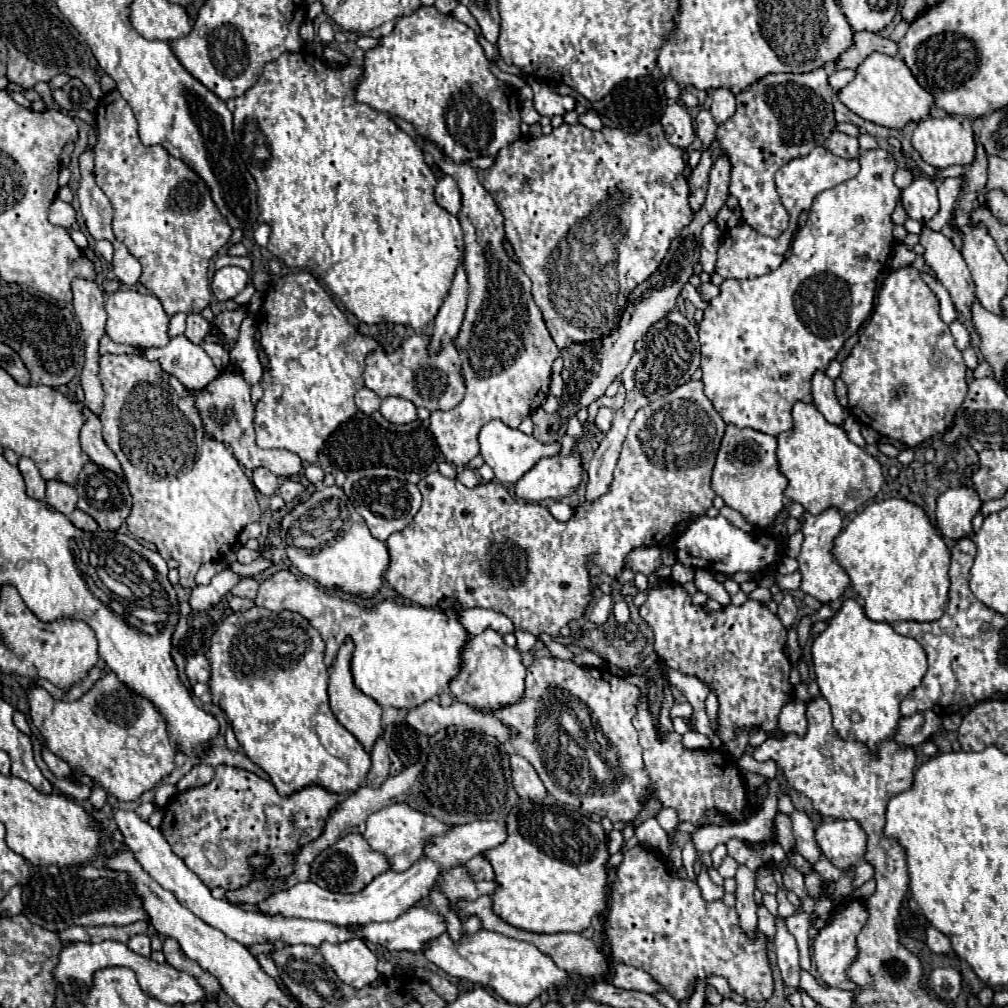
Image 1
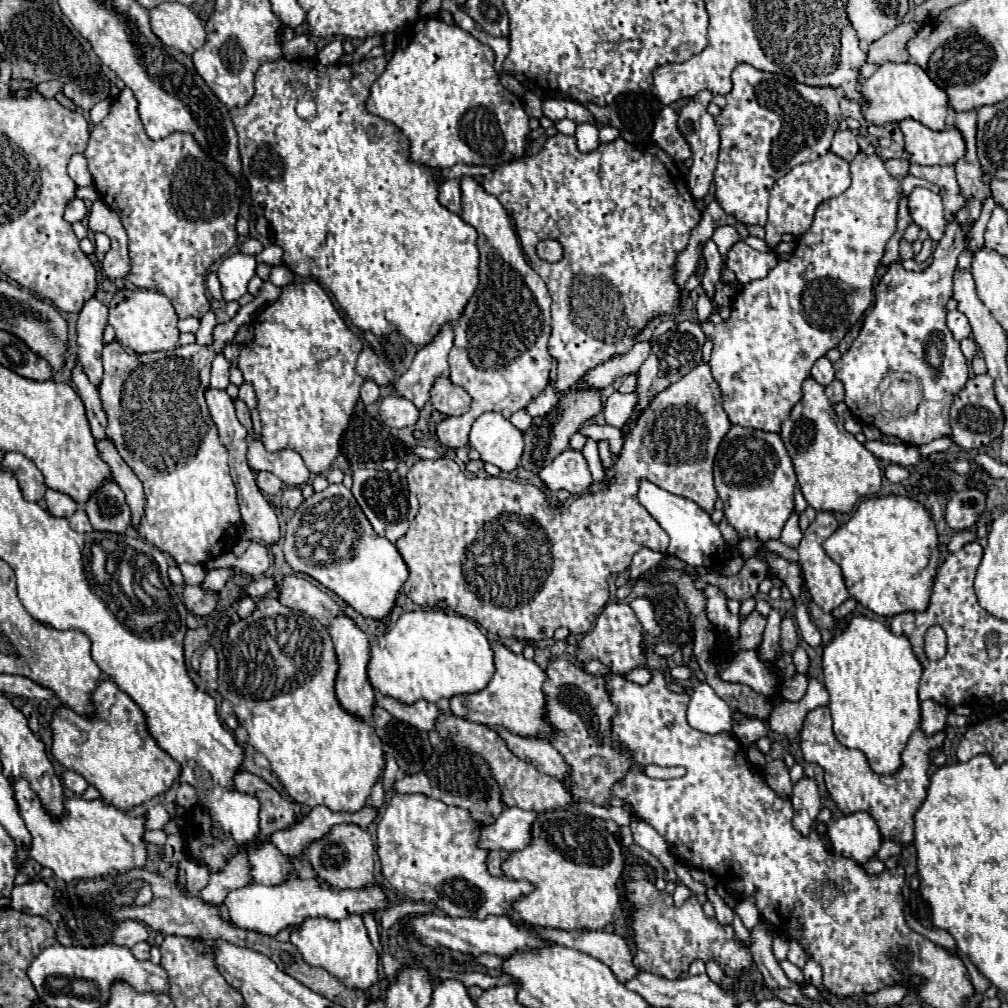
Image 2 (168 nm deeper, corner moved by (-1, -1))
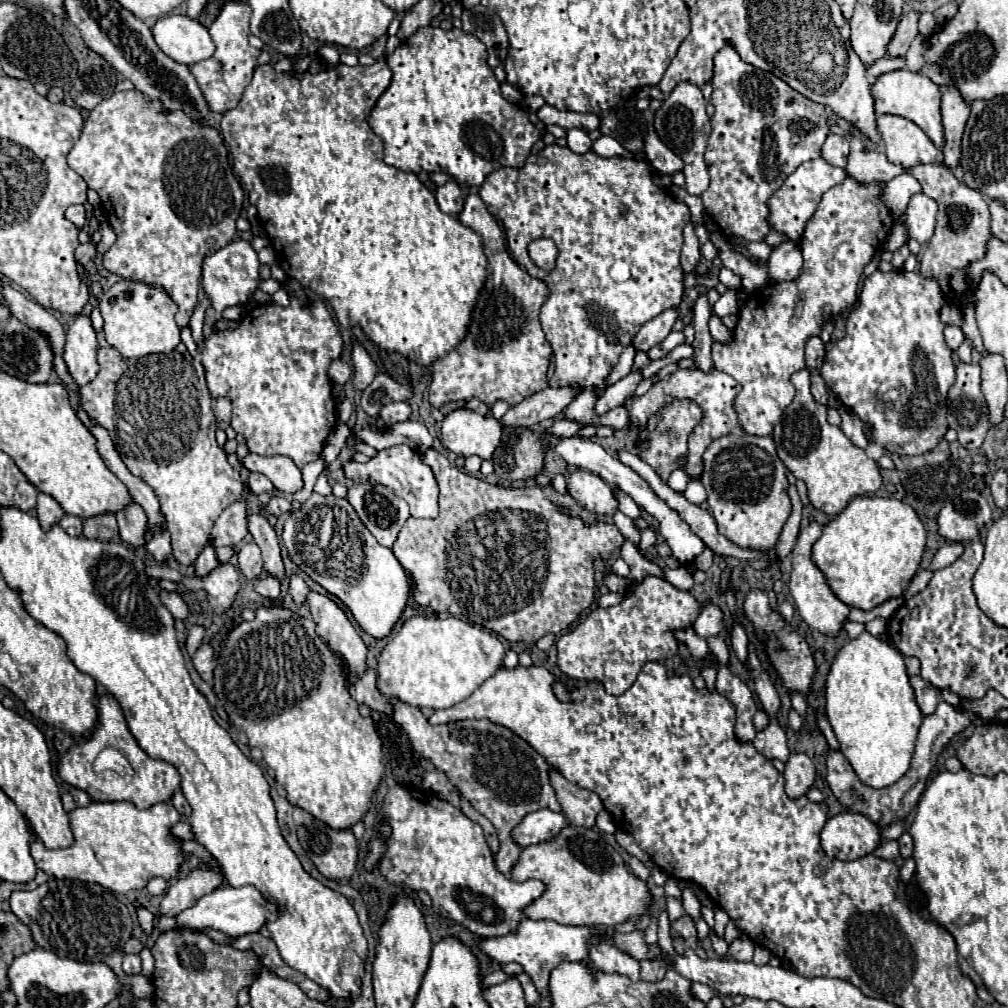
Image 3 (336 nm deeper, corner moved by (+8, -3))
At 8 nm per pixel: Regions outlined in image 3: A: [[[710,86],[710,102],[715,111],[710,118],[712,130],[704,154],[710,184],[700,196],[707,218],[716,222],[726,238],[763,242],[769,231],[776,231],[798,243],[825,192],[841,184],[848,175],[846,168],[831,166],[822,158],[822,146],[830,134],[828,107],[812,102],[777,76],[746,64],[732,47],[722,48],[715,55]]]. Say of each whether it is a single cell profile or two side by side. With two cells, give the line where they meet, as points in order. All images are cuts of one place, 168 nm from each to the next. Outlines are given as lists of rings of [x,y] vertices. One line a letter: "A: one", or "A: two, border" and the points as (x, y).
A: two, border (821, 157), (803, 161), (768, 198), (766, 201), (767, 213), (765, 218), (772, 230)

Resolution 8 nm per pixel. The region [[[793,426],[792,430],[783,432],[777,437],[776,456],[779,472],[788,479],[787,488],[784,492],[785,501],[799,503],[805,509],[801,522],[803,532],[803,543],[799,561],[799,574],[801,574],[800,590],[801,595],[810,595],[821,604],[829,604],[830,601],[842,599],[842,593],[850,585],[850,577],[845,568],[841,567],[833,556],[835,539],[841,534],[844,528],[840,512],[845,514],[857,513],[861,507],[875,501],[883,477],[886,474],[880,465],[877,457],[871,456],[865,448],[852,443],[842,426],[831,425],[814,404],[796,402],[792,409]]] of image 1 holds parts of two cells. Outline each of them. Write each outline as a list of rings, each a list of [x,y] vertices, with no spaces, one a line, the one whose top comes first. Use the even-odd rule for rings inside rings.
[[[796,402],[792,418],[792,430],[777,437],[779,472],[788,479],[785,501],[801,504],[811,515],[828,507],[851,514],[879,497],[875,495],[881,491],[886,474],[877,457],[852,443],[842,426],[831,425],[814,404]]]
[[[828,507],[819,515],[803,513],[801,531],[803,532],[803,543],[799,561],[799,574],[801,574],[800,590],[801,595],[810,595],[821,604],[829,604],[830,601],[842,599],[842,593],[850,585],[850,577],[845,568],[841,567],[833,556],[835,539],[841,534],[844,528],[840,510],[835,507]]]

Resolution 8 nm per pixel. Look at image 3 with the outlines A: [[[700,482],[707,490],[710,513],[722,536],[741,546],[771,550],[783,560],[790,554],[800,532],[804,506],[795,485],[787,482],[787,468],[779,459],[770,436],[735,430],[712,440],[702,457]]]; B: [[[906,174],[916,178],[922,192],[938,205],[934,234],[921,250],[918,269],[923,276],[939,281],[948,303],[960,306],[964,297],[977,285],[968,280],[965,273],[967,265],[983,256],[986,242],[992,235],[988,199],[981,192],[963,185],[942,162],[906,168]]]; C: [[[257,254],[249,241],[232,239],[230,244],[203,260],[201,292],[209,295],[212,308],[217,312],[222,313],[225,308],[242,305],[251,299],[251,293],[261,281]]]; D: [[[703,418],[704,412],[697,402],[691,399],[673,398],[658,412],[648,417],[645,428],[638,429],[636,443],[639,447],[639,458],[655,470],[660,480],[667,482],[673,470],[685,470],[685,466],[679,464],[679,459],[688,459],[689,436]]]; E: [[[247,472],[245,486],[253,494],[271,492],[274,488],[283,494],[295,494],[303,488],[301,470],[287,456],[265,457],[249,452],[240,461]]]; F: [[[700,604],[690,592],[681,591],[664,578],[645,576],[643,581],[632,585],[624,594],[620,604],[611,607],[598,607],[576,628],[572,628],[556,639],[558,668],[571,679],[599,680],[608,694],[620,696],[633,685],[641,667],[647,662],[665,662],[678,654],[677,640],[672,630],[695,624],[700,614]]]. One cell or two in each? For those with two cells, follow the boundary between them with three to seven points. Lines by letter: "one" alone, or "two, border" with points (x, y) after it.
A: two, border (790, 484), (787, 493), (791, 501), (791, 511), (784, 521), (774, 547)
B: one
C: one
D: one
E: two, border (247, 473), (250, 471), (262, 473), (274, 487)
F: one

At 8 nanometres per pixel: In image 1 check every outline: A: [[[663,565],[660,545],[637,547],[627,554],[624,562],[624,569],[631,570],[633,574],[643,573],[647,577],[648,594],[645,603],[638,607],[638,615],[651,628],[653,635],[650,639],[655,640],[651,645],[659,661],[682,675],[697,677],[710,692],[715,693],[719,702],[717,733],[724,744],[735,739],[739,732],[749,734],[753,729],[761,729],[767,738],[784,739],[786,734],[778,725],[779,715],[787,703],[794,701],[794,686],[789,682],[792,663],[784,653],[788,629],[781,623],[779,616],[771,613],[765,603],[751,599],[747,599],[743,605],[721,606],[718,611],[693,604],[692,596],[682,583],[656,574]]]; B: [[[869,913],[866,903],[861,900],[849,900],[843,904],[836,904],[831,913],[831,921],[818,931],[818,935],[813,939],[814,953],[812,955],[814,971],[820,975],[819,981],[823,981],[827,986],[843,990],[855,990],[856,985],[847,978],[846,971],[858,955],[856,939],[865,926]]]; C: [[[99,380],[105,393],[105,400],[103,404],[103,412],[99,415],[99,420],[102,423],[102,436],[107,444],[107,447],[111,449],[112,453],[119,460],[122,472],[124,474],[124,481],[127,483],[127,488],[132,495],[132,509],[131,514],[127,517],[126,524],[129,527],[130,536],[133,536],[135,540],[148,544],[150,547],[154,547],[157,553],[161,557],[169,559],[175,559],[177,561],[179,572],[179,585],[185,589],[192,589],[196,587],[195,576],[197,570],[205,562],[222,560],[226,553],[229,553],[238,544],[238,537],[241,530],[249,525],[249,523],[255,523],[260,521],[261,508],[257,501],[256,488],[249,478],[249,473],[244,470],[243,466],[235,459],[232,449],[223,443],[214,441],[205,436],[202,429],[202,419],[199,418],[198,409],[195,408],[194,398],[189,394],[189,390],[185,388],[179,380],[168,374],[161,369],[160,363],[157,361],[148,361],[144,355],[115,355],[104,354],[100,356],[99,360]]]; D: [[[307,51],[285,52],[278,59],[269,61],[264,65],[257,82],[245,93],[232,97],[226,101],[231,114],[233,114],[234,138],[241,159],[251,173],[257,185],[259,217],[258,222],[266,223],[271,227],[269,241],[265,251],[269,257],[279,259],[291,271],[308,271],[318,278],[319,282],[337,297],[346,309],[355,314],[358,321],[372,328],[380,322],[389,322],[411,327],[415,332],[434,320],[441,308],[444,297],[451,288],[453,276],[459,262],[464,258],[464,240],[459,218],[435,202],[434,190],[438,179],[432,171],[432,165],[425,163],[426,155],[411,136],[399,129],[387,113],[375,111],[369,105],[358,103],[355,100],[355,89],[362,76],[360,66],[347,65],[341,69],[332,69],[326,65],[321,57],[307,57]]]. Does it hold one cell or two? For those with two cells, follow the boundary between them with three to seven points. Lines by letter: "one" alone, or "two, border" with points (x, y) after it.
A: one
B: one
C: one
D: one

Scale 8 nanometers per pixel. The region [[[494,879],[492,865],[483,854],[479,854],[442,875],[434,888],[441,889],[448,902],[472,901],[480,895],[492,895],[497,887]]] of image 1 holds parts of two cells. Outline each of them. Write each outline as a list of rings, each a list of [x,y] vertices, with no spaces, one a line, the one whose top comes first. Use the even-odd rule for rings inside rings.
[[[483,854],[472,857],[471,860],[464,863],[464,867],[467,876],[469,876],[472,881],[493,881],[495,879],[492,865]]]
[[[458,865],[439,878],[434,888],[441,889],[448,902],[456,900],[472,901],[480,895],[492,895],[497,883],[495,881],[472,881],[467,876],[464,865]]]

